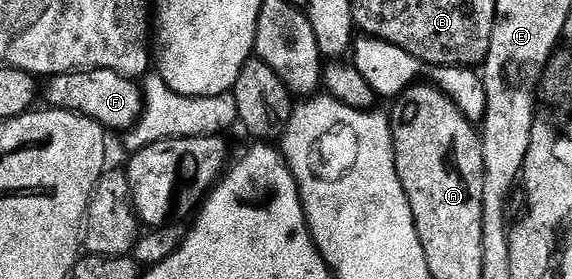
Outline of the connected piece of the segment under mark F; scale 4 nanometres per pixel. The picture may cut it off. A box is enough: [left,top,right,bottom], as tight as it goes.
[46,67,142,133]

